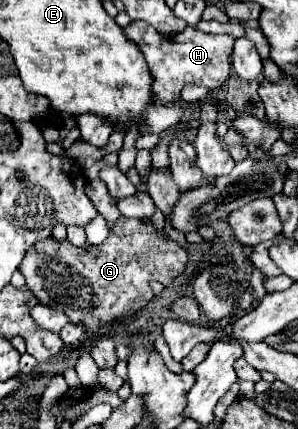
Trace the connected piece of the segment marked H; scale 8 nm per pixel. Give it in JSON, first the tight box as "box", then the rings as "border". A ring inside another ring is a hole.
{"box":[124,20,234,104],"border":[[[142,20],[130,22],[130,26],[124,28],[124,34],[132,42],[136,42],[138,48],[142,50],[142,54],[150,66],[150,72],[154,76],[154,94],[158,96],[158,100],[162,104],[178,100],[184,84],[196,84],[196,86],[204,86],[204,88],[212,90],[212,88],[222,86],[232,72],[230,56],[232,56],[234,36],[228,36],[228,34],[214,36],[214,34],[206,34],[194,26],[186,26],[184,32],[180,32],[174,38],[174,42],[170,42],[170,40],[162,38],[160,34],[156,34],[154,30],[150,30],[148,24],[144,24]]]}

